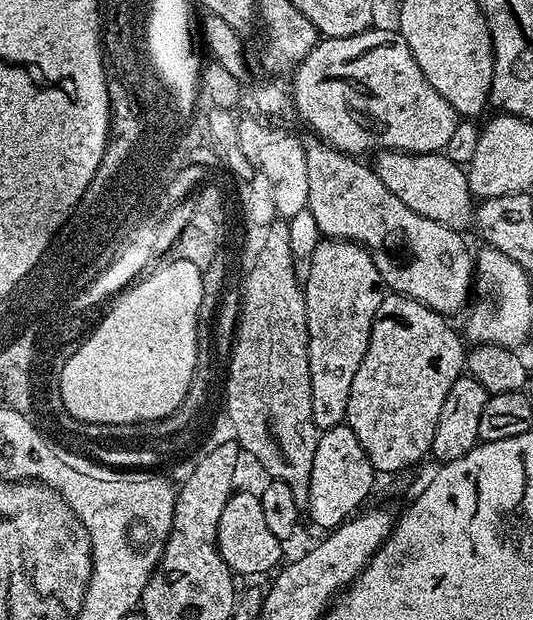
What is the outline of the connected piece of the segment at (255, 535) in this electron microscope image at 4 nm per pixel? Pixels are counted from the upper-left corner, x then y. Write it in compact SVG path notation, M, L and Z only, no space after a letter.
M243 488L233 492L230 500L226 500L226 508L222 508L222 520L218 520L216 533L216 548L233 575L268 573L271 575L281 565L280 546L281 539L276 538L266 524L259 493L251 494Z

